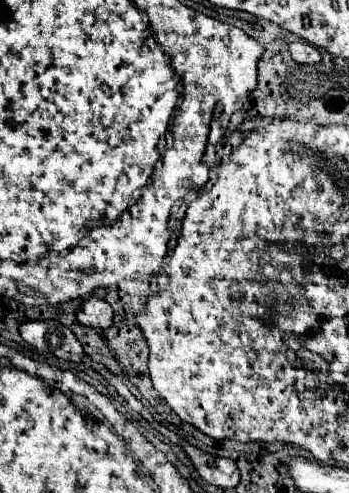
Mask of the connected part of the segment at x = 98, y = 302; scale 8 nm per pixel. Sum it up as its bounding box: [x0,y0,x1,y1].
[77,297,113,329]

